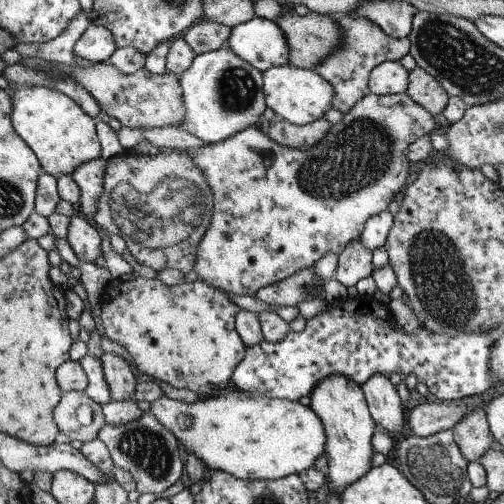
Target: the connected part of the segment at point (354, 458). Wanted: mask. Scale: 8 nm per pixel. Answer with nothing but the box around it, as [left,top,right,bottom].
[307,374,377,496]

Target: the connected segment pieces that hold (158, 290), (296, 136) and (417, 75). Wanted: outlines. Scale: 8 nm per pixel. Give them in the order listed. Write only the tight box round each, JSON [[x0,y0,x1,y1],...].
[[99,274,246,398],[264,118,331,150],[405,66,448,116]]

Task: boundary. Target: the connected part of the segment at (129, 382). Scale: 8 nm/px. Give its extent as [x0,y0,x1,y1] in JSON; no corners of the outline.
[98,352,136,401]

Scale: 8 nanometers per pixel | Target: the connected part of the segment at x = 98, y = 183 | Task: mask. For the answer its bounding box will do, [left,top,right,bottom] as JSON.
[72,158,106,220]

